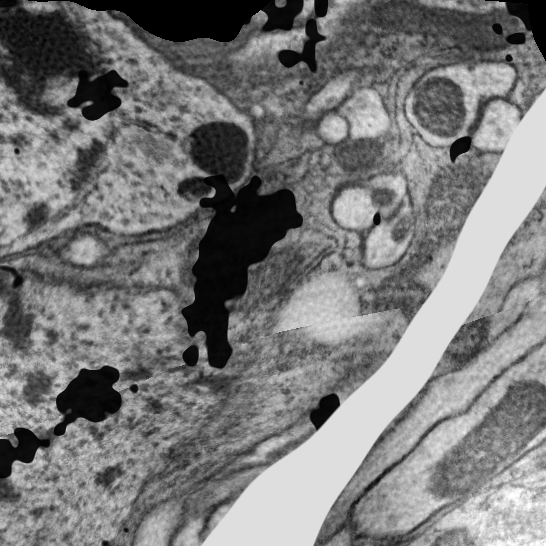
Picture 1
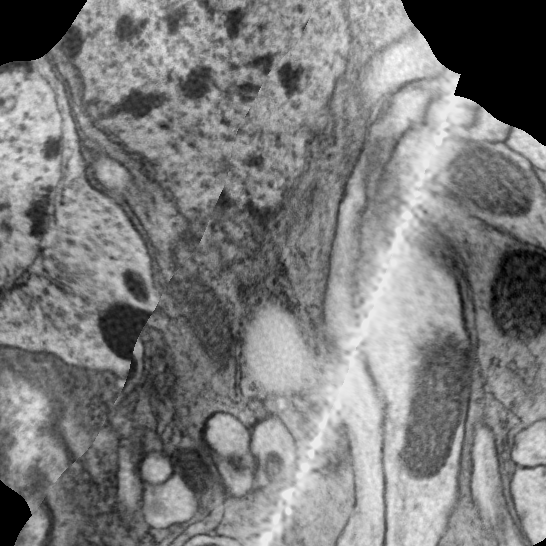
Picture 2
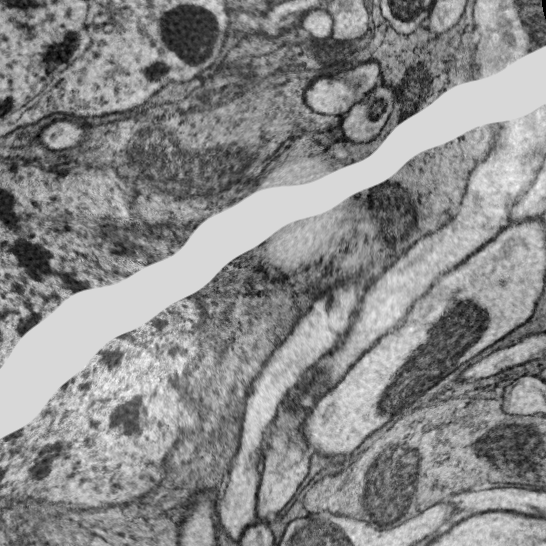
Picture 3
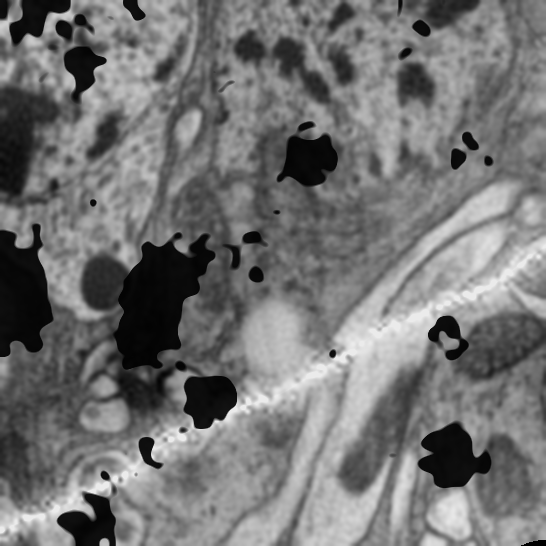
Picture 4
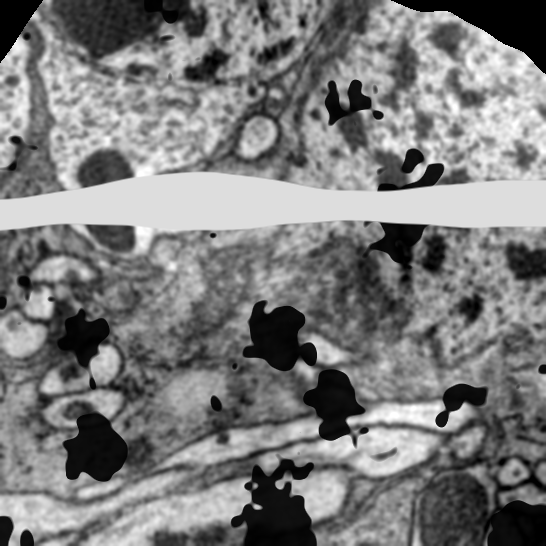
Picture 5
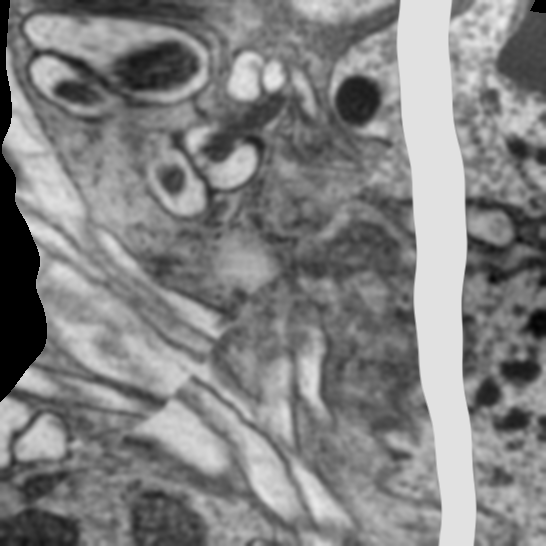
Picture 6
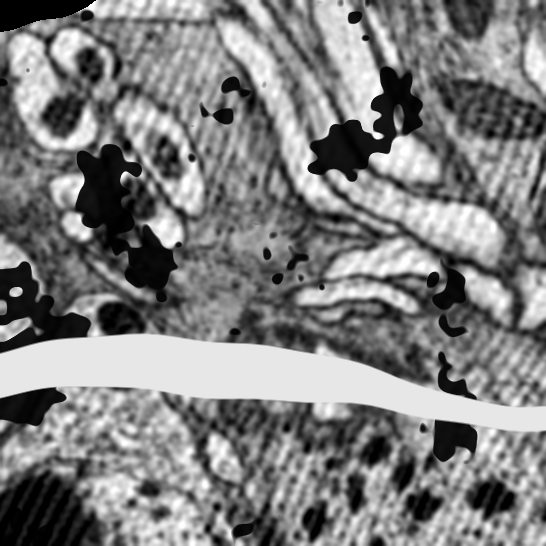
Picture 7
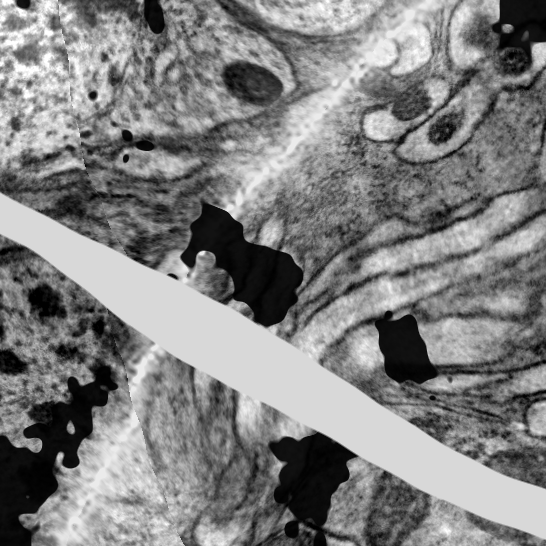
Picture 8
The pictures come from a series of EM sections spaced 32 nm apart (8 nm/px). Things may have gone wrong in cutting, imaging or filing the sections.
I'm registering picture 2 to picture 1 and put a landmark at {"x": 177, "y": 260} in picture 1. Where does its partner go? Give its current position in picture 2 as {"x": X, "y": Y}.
{"x": 171, "y": 236}

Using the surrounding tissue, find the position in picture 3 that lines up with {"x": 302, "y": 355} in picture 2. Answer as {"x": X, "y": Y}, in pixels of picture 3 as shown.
{"x": 325, "y": 245}

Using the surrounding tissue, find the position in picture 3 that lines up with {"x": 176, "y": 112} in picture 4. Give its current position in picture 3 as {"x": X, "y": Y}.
{"x": 49, "y": 120}

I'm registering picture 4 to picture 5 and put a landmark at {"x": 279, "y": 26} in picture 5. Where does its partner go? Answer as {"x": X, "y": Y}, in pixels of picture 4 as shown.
{"x": 161, "y": 37}

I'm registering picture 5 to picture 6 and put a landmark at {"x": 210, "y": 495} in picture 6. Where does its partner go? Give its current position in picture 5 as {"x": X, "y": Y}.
{"x": 348, "y": 525}

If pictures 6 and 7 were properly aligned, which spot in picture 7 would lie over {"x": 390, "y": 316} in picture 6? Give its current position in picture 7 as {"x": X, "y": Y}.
{"x": 302, "y": 407}

